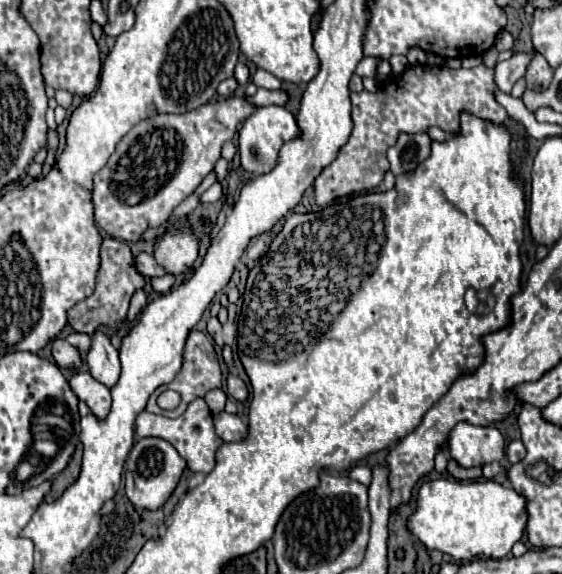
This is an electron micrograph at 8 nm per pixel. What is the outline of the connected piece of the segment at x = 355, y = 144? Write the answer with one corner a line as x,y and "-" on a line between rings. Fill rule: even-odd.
484,64
476,68
460,68
460,70
450,70
442,66
410,66
398,80
380,86
376,92
350,92
352,100
352,118
354,118
354,130
350,134
350,140
344,144
340,150
338,158
314,180
314,202
318,206
326,206
336,198
360,194
360,192
370,192
374,190
382,180
388,170
388,160
386,160
386,150
396,144
400,134
418,134
418,132
428,132
430,126
442,128
446,134
458,134
460,132
460,114
468,112
472,116
478,116
486,122
492,122
496,126
510,124
512,120
508,118
506,110
494,100
492,92
496,90
494,84
494,68
488,68

